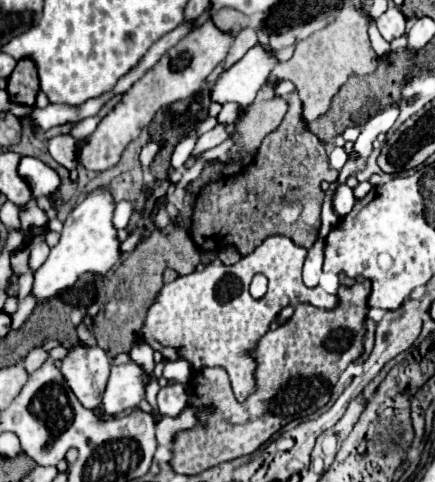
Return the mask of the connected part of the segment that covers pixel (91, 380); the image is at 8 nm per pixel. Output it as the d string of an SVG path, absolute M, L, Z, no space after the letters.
M76 346L62 360L60 372L74 390L80 404L88 410L98 410L108 382L110 360L102 348Z

